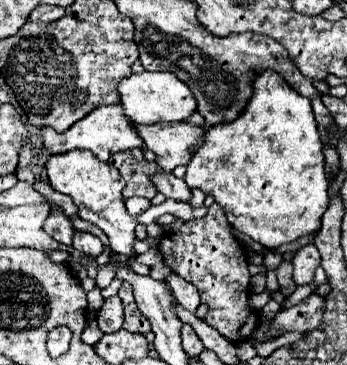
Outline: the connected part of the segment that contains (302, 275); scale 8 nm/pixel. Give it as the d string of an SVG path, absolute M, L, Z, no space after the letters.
M306 244L302 246L294 260L294 282L296 286L304 286L304 284L310 284L314 280L314 270L320 266L320 252L316 250L314 244Z

